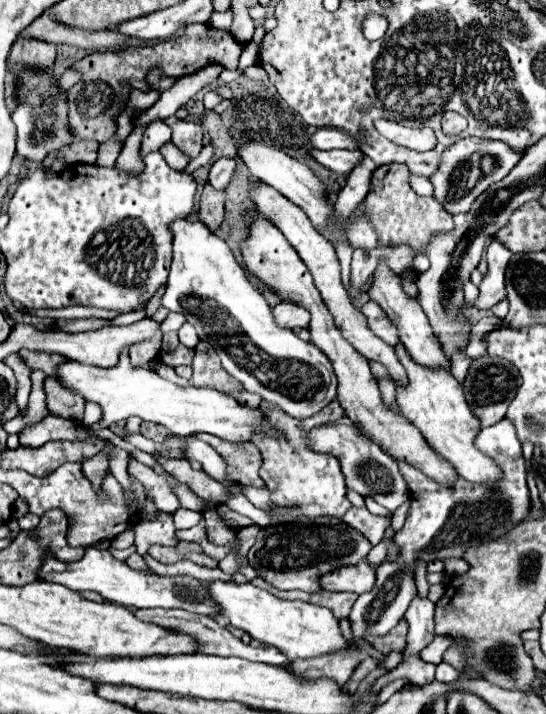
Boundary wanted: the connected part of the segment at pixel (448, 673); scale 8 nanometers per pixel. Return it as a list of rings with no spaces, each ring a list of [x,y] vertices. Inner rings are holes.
[[[441,662],[439,666],[437,666],[437,680],[439,682],[455,682],[455,680],[459,680],[461,678],[461,674],[453,668],[453,666],[449,666],[449,664],[445,664],[445,662]]]

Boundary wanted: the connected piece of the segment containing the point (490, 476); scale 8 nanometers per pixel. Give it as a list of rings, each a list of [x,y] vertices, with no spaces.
[[[397,344],[397,352],[399,352],[399,360],[407,368],[407,376],[409,376],[407,386],[397,386],[399,412],[403,412],[403,416],[407,416],[411,420],[411,424],[415,424],[419,428],[419,432],[431,444],[431,448],[435,448],[435,452],[439,452],[443,458],[451,460],[451,464],[457,468],[459,476],[463,476],[467,482],[487,484],[487,482],[501,480],[503,470],[495,464],[495,460],[489,454],[477,450],[473,444],[475,436],[481,432],[481,426],[479,426],[479,418],[471,412],[471,408],[463,396],[461,384],[451,374],[431,372],[429,368],[419,368],[419,364],[415,364],[407,356],[407,350],[401,344]]]

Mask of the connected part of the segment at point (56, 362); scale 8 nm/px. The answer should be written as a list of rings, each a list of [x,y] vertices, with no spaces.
[[[19,352],[31,370],[43,370],[47,376],[57,378],[57,368],[67,362],[61,354],[47,354],[47,352]]]

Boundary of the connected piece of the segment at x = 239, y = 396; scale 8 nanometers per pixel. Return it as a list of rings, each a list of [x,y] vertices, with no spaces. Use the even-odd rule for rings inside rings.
[[[201,340],[195,346],[195,358],[193,358],[191,366],[193,366],[191,384],[219,388],[221,392],[231,394],[235,400],[243,400],[243,404],[251,404],[251,408],[261,406],[263,398],[255,392],[245,390],[239,380],[235,380],[233,376],[227,374],[221,366],[221,360],[219,360],[215,348],[211,348],[211,344],[207,344],[205,340]]]

